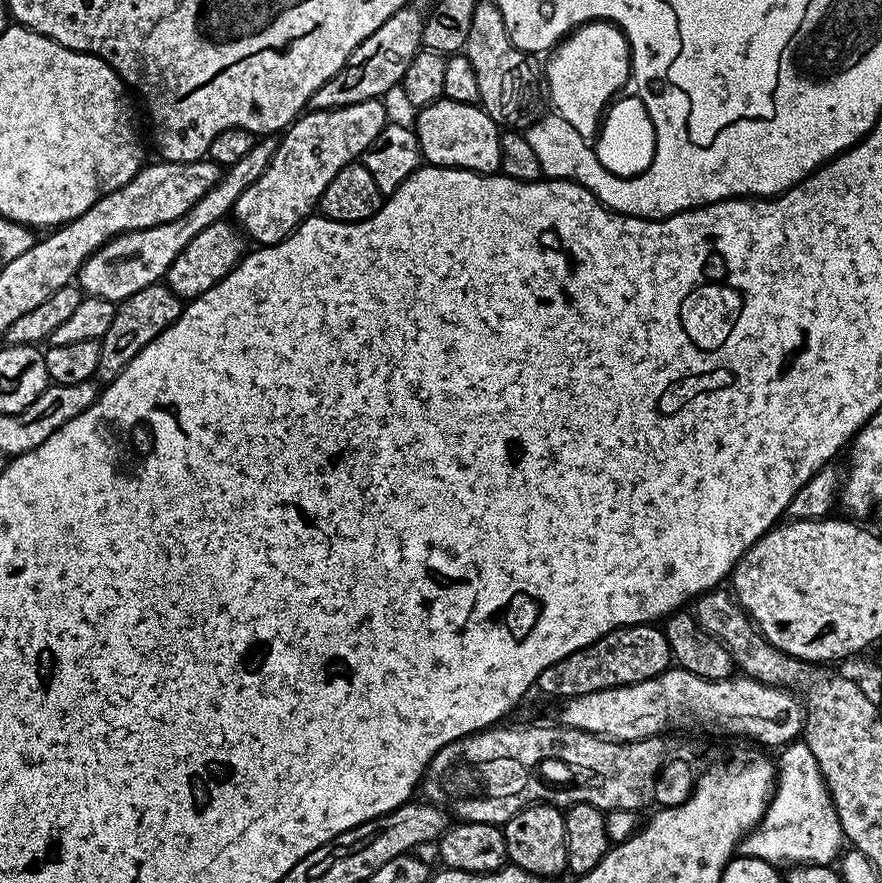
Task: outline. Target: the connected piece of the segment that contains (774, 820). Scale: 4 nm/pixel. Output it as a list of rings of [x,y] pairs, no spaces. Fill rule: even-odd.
[[[803,742],[784,745],[779,756],[775,761],[776,790],[768,801],[768,809],[764,811],[760,823],[744,837],[743,855],[777,866],[783,865],[783,860],[788,866],[831,865],[837,859],[836,839],[839,841],[842,833],[832,796],[824,785],[818,762],[814,754],[810,754],[810,746]]]

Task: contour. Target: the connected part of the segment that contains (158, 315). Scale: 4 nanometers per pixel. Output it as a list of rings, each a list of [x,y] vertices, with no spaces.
[[[164,282],[146,286],[143,290],[138,290],[138,294],[130,294],[130,298],[119,301],[116,304],[114,322],[110,322],[110,330],[106,330],[106,334],[100,339],[100,357],[95,379],[104,386],[111,384],[143,348],[150,346],[150,342],[154,342],[158,334],[165,332],[180,317],[181,311],[180,297],[170,291]]]

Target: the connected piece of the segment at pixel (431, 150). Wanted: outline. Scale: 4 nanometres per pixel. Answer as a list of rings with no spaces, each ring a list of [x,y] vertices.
[[[447,98],[436,100],[415,113],[414,131],[420,143],[420,155],[429,165],[441,168],[467,168],[470,172],[492,174],[500,167],[500,133],[501,129],[476,104],[454,102]]]

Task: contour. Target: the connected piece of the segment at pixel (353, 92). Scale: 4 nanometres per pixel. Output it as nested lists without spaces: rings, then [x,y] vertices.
[[[411,6],[399,8],[393,16],[386,18],[386,22],[382,22],[382,26],[378,26],[378,30],[374,30],[374,34],[370,34],[370,38],[363,40],[352,51],[348,61],[327,82],[314,90],[307,107],[321,112],[387,97],[387,92],[403,81],[406,66],[410,66],[414,54],[422,47],[420,39],[424,29],[424,17],[423,11],[419,12]]]

